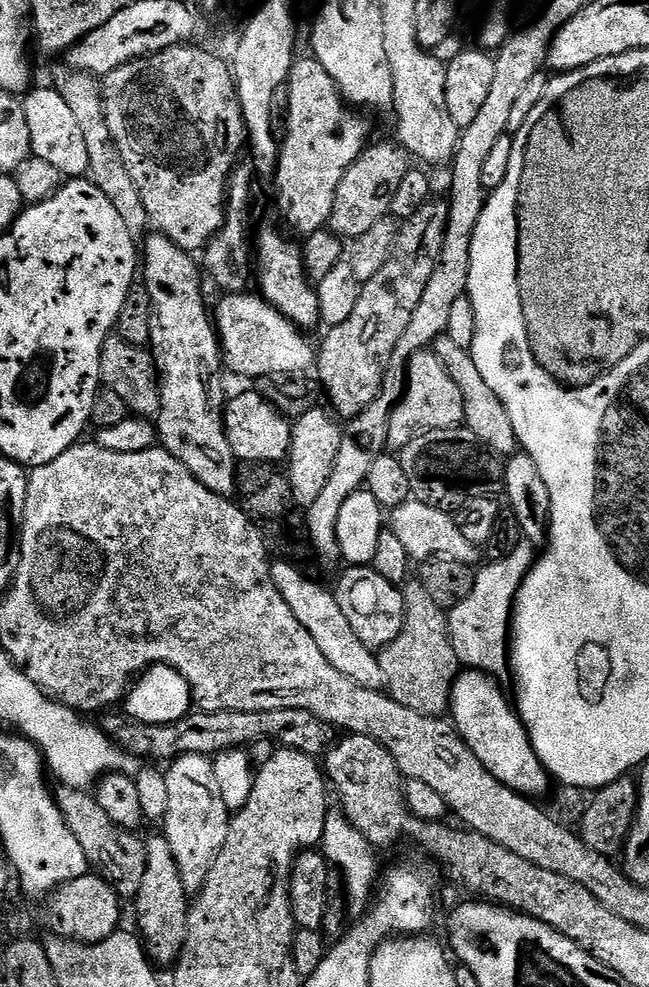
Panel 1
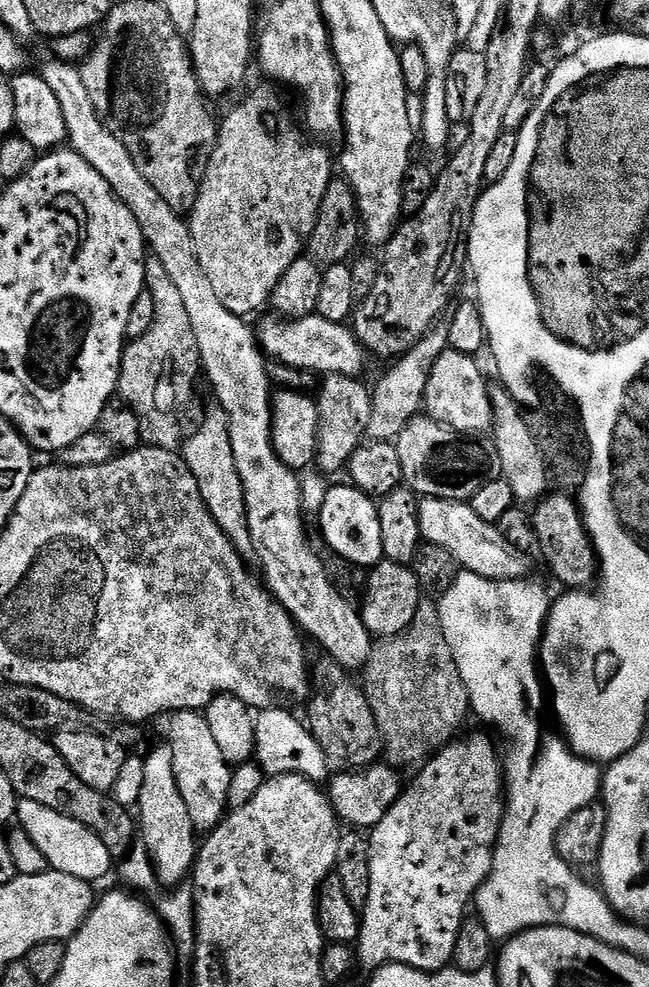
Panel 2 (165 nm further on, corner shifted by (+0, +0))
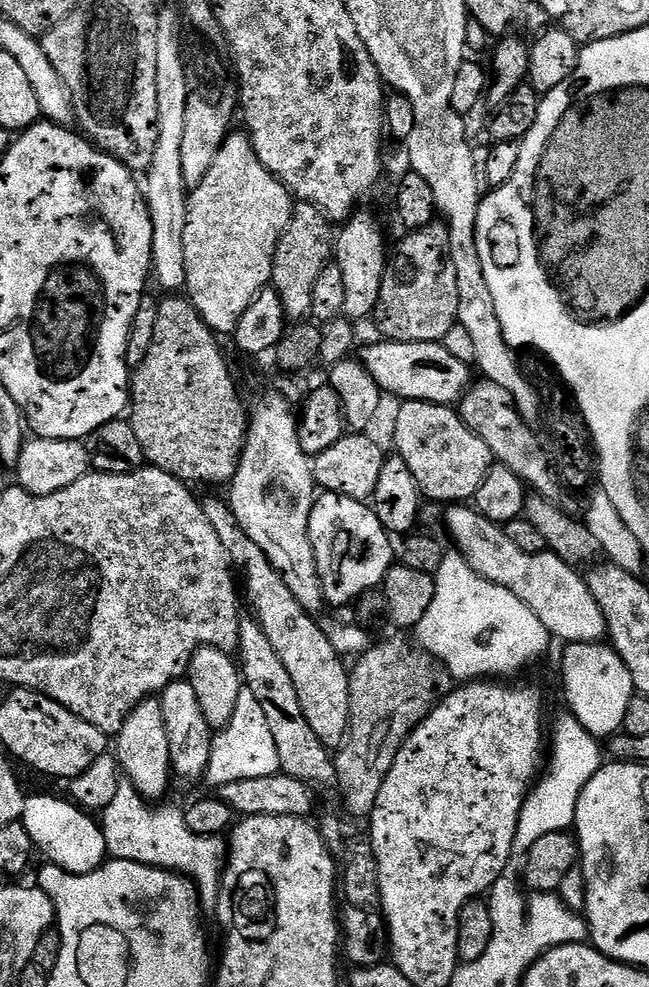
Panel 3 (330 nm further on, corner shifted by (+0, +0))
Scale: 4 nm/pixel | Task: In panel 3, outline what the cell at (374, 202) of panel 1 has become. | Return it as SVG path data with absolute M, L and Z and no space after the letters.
M297 203L292 210L290 226L282 234L274 250L271 287L275 288L284 307L285 317L292 322L304 322L311 317L310 305L318 274L334 256L334 224L324 212L312 204Z

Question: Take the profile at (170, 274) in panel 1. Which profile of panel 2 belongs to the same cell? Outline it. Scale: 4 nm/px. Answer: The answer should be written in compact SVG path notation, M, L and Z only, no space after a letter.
M218 406L204 416L204 421L195 425L194 431L182 445L184 465L194 474L194 482L198 482L198 490L204 499L204 505L210 510L214 522L230 538L230 542L238 550L245 562L256 560L254 538L250 538L250 522L246 514L246 498L242 490L242 478L238 478L238 466L234 462L234 446L230 446L230 430L226 414Z

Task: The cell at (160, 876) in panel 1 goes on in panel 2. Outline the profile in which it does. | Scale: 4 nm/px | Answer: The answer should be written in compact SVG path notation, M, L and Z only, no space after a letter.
M160 746L143 759L145 769L138 803L138 836L152 859L152 869L156 871L156 877L165 889L171 890L183 885L189 879L192 869L196 867L198 833L190 822L186 802L182 802L182 796L178 794L172 751L166 746Z

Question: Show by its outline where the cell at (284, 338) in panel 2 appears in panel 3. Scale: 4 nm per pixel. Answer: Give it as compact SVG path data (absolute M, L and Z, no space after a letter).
M384 340L368 344L358 352L361 364L370 370L370 378L378 382L381 393L397 396L397 401L421 400L431 404L455 405L473 383L473 369L454 358L443 342L394 342Z

